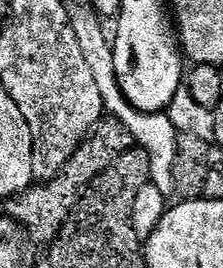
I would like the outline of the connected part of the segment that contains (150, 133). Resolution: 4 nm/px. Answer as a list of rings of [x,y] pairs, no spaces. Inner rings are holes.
[[[95,23],[90,25],[89,28],[81,26],[81,24],[77,25],[74,30],[77,39],[80,41],[80,48],[83,49],[84,60],[88,61],[88,66],[92,69],[96,84],[99,85],[103,109],[107,115],[121,120],[121,123],[132,132],[135,141],[145,148],[148,156],[150,156],[150,182],[158,188],[160,194],[166,200],[173,199],[176,188],[173,165],[180,132],[172,124],[172,120],[167,113],[163,111],[146,113],[127,101],[116,78],[114,47],[110,43],[109,37],[103,35],[104,30],[100,26],[102,24]]]

